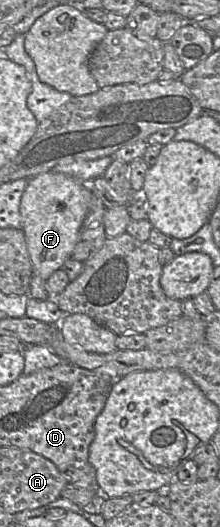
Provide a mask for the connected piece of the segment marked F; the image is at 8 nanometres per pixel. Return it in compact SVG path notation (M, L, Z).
M49 171L28 180L21 196L20 215L33 274L46 281L71 258L89 204L90 184L87 186L64 173Z

